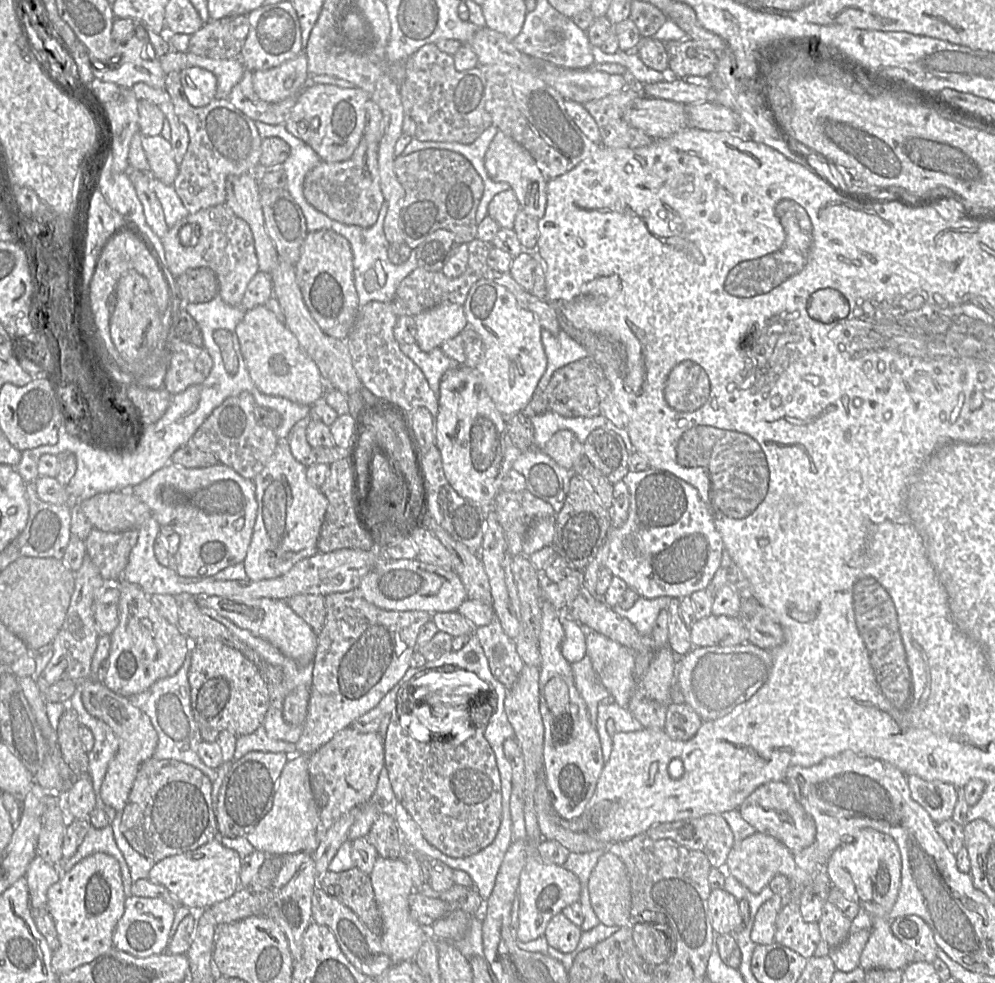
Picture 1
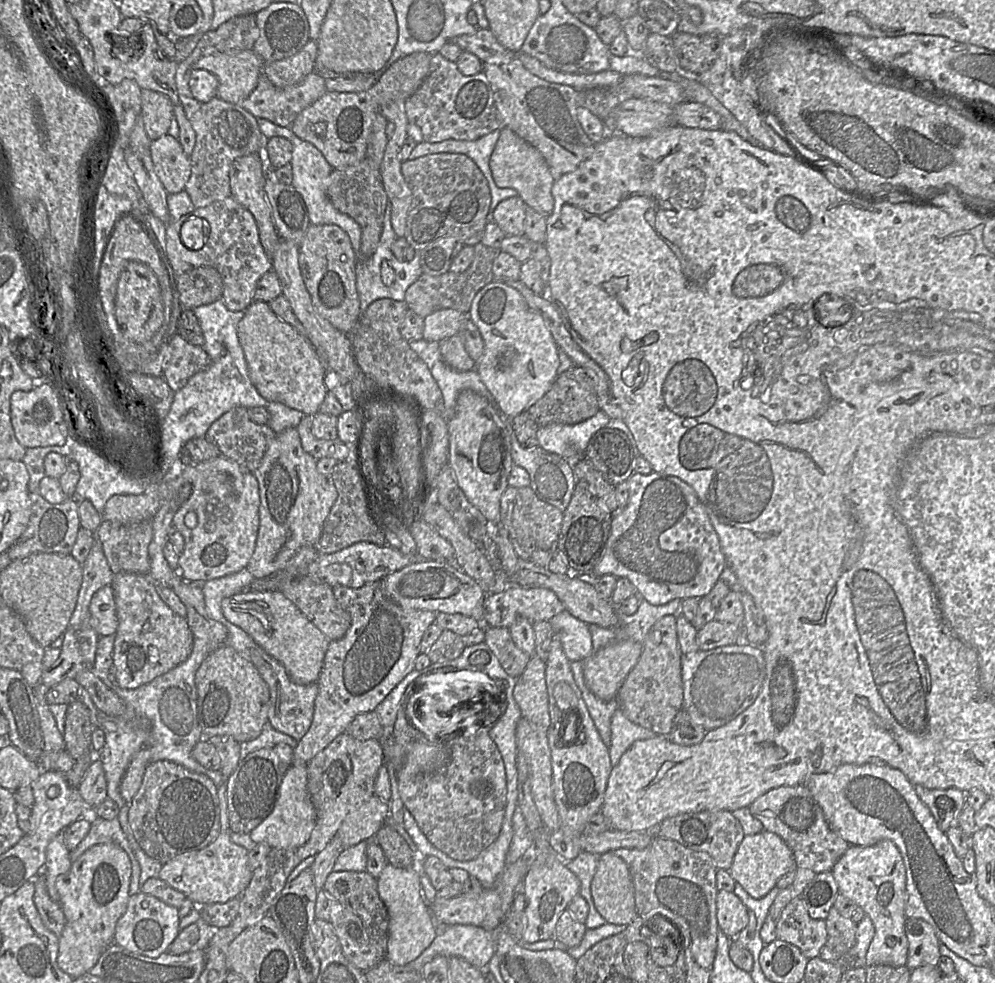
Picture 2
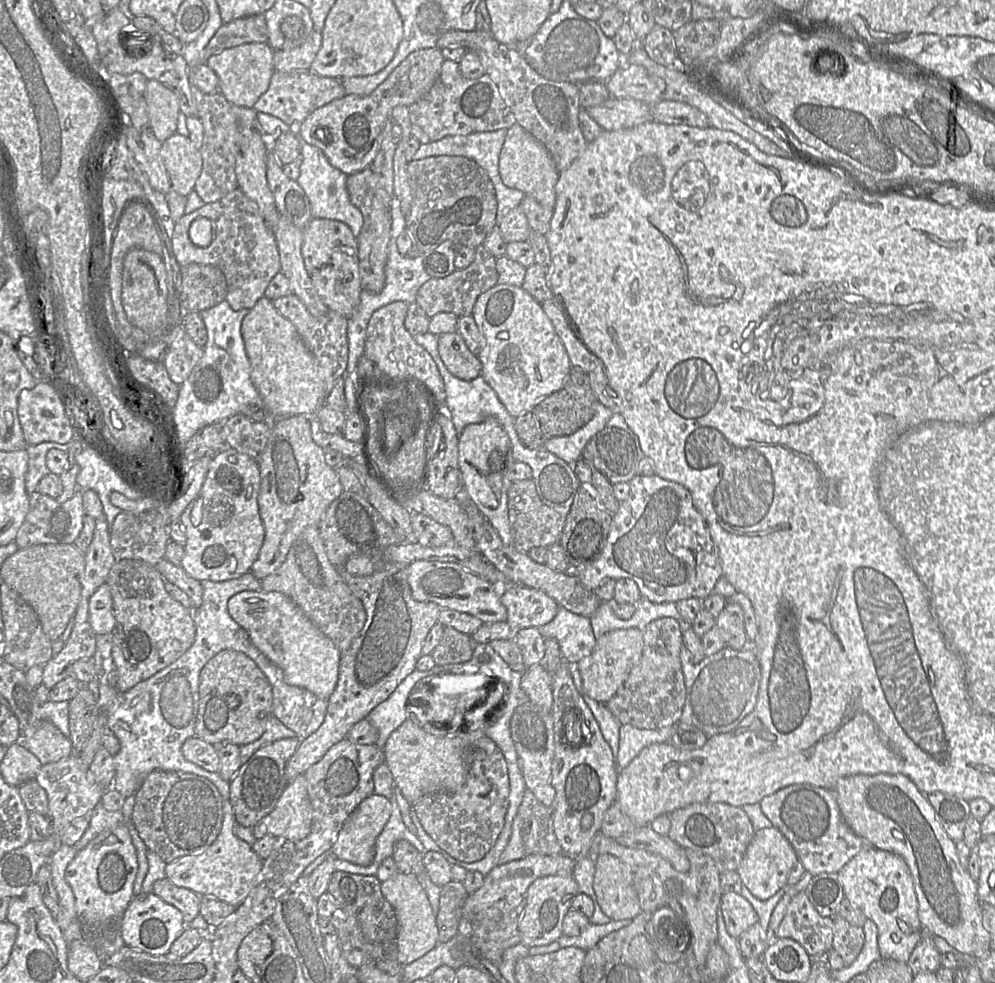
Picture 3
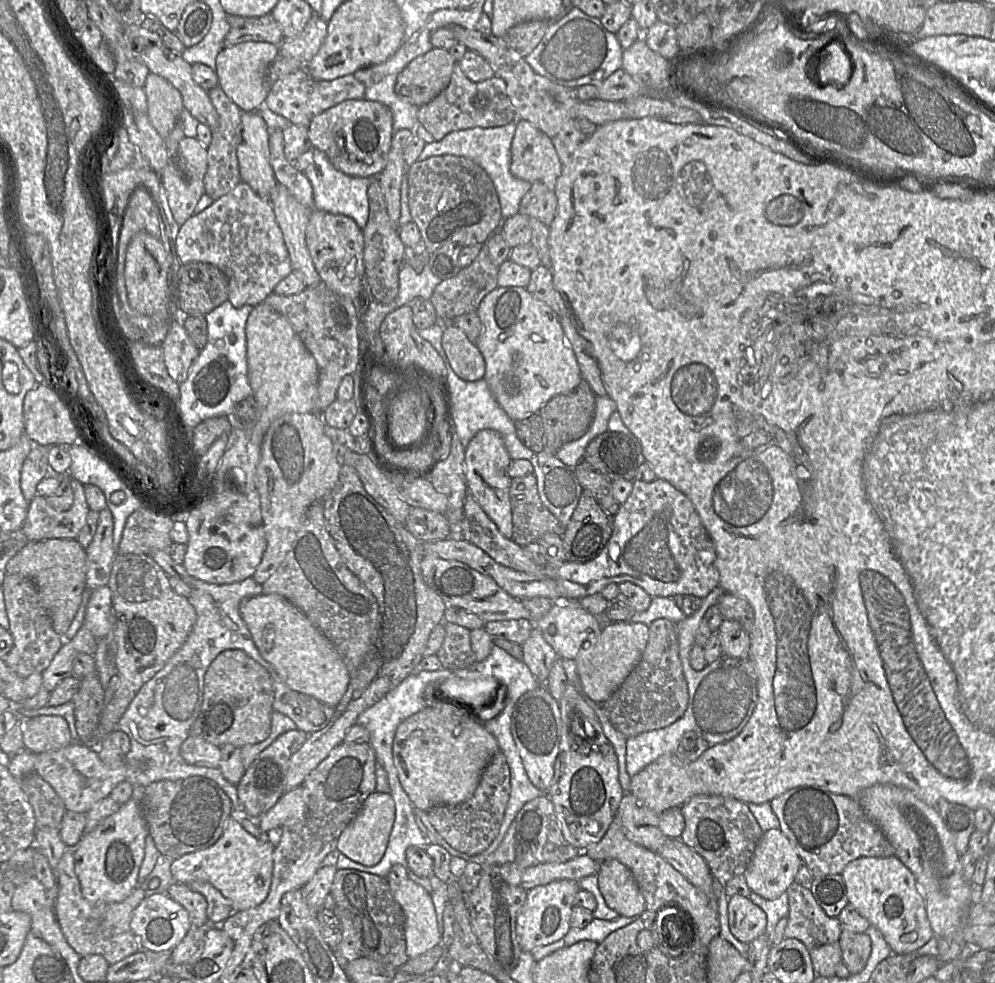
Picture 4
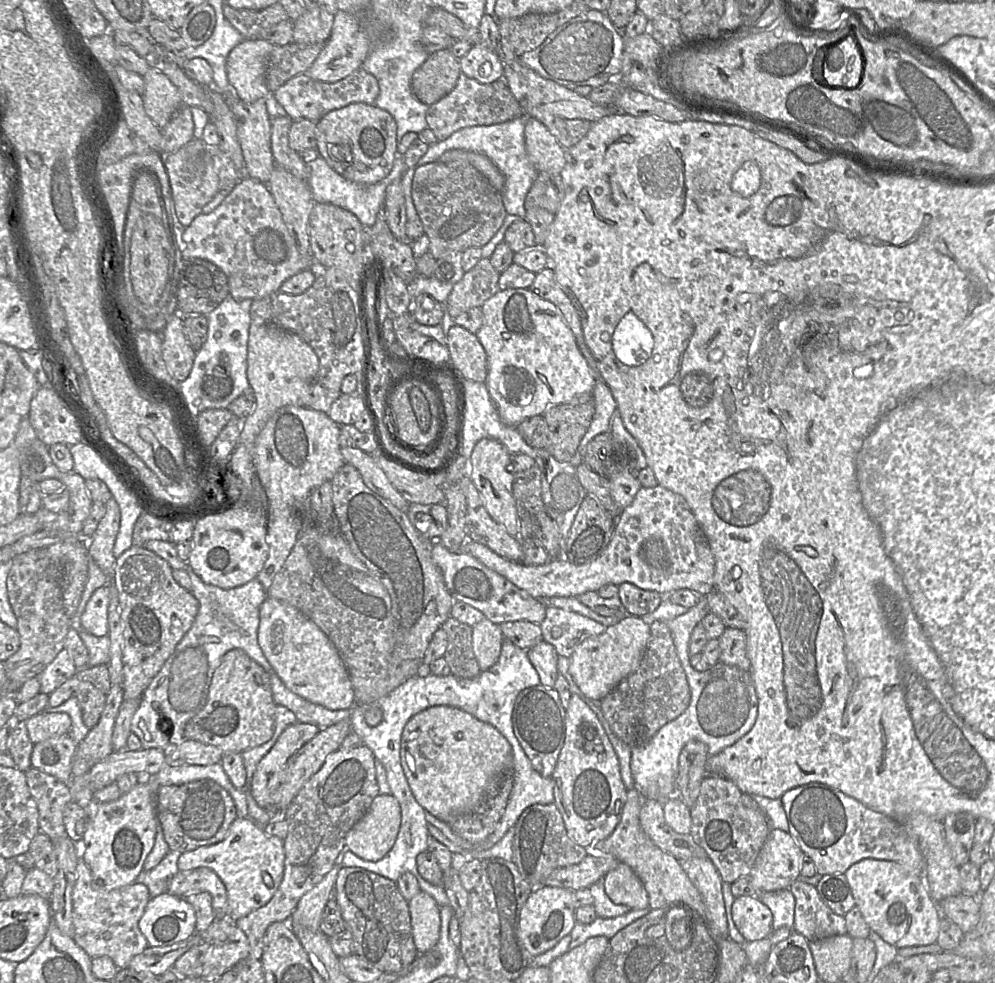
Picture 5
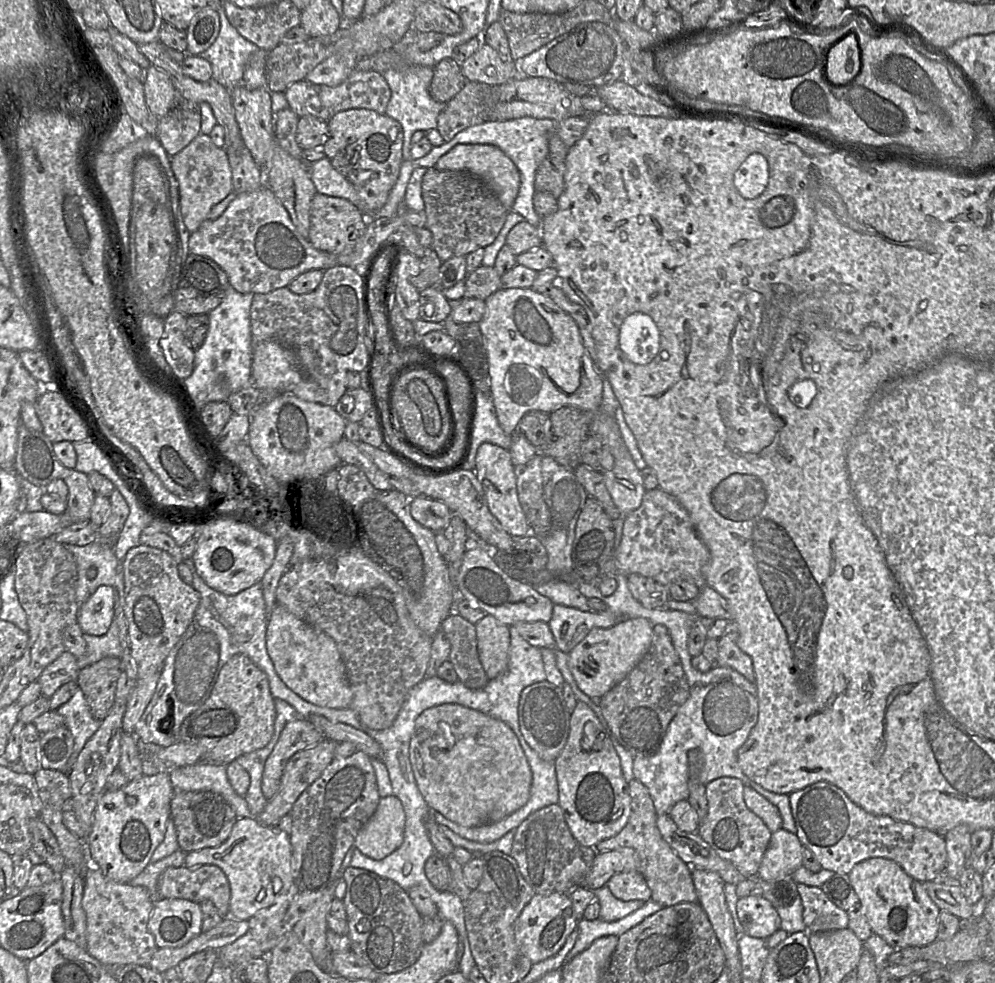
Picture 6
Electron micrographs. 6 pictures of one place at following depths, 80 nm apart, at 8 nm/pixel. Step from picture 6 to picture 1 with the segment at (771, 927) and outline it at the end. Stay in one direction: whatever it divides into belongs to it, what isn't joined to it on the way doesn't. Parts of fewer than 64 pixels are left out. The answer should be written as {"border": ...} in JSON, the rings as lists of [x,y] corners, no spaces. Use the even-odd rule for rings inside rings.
{"border":[[[713,889],[708,899],[711,924],[716,934],[734,934],[744,929],[739,901],[723,889]]]}

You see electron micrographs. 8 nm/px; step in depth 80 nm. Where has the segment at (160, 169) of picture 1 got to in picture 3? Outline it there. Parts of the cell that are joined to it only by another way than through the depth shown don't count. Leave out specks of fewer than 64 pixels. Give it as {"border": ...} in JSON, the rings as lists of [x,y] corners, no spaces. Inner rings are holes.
{"border":[[[178,133],[162,142],[160,155],[169,175],[171,190],[187,196],[201,173],[202,157],[188,137]]]}

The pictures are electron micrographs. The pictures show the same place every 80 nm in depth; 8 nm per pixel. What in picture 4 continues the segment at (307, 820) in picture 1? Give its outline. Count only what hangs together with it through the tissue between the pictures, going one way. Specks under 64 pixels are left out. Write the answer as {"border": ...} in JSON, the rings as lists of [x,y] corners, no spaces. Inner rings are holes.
{"border":[[[302,785],[285,792],[277,803],[257,819],[261,832],[301,823],[306,816],[306,802]]]}

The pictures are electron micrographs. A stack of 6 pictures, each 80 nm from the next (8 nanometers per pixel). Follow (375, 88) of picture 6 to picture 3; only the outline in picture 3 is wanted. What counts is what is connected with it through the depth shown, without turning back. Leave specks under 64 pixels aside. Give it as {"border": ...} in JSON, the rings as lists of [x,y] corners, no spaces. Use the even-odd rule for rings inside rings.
{"border":[[[310,70],[292,73],[275,71],[267,91],[259,97],[252,109],[279,118],[295,128],[316,109],[345,95],[347,94],[339,78],[319,76]]]}

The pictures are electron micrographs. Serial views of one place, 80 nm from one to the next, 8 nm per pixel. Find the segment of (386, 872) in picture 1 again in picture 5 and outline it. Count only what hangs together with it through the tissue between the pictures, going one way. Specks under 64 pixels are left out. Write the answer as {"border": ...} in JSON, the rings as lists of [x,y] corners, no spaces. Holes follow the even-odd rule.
{"border":[[[425,891],[408,901],[413,939],[419,954],[430,951],[440,937],[440,906]]]}

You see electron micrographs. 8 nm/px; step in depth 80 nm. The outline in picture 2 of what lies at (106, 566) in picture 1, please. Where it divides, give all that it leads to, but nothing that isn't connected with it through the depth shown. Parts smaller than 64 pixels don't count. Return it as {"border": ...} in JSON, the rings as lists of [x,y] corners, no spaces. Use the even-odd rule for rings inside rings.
{"border":[[[103,520],[95,533],[114,574],[147,574],[150,568],[149,545],[153,539],[151,520],[122,524]]]}

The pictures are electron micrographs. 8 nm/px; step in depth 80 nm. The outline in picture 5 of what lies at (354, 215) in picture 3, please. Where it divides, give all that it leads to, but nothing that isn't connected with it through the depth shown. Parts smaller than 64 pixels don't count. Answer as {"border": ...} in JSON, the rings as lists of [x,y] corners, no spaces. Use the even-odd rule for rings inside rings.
{"border":[[[397,155],[391,172],[384,179],[374,184],[362,184],[349,181],[339,175],[321,156],[308,164],[310,168],[308,185],[314,201],[330,203],[352,212],[364,227],[370,227],[375,223],[379,213],[384,209],[386,188],[393,181],[401,180],[404,172],[408,169],[403,157]]]}

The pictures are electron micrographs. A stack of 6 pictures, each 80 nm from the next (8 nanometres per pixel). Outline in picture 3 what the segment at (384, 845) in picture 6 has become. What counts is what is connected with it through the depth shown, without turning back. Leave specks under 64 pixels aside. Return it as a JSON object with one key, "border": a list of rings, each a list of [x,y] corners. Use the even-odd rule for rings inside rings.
{"border":[[[371,794],[351,813],[331,848],[336,858],[368,866],[375,857],[376,839],[392,813],[388,798]]]}

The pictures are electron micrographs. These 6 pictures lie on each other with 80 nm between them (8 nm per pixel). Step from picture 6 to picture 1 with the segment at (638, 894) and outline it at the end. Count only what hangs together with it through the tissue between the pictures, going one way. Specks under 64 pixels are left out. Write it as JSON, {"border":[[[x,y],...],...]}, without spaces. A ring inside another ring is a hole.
{"border":[[[605,851],[591,873],[588,891],[600,923],[622,927],[629,922],[631,885],[627,868],[615,854]]]}

